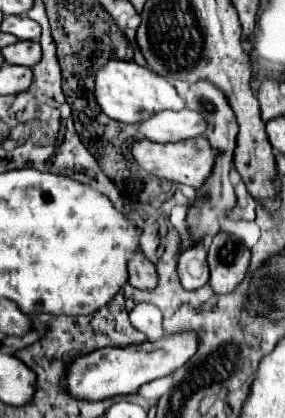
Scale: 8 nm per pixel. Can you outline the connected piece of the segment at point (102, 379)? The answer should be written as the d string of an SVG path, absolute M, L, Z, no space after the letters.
M190 330L166 334L156 342L142 342L142 344L128 344L124 348L100 348L86 356L74 360L68 368L66 386L74 398L80 400L104 400L118 394L134 394L140 386L168 376L182 368L188 358L192 358L198 350L198 336Z

